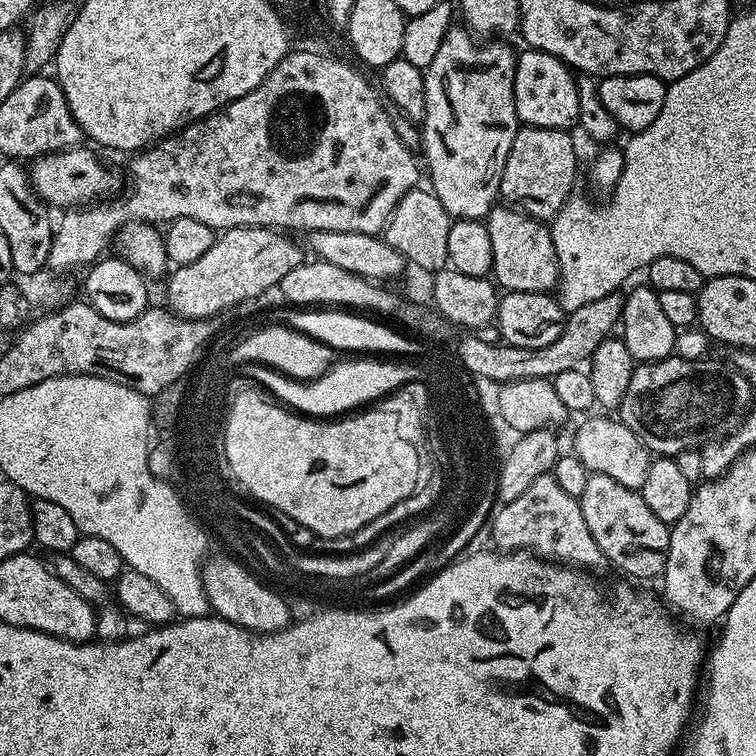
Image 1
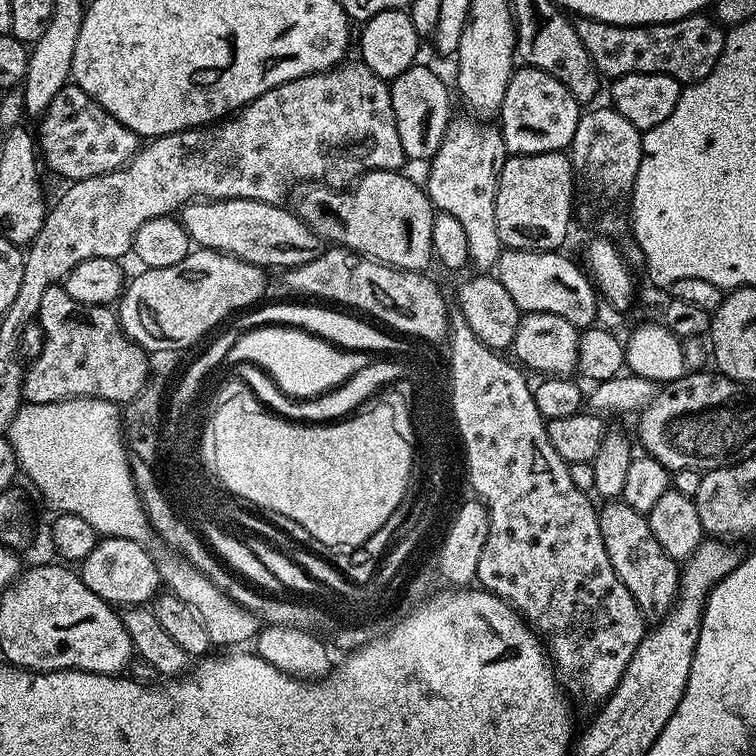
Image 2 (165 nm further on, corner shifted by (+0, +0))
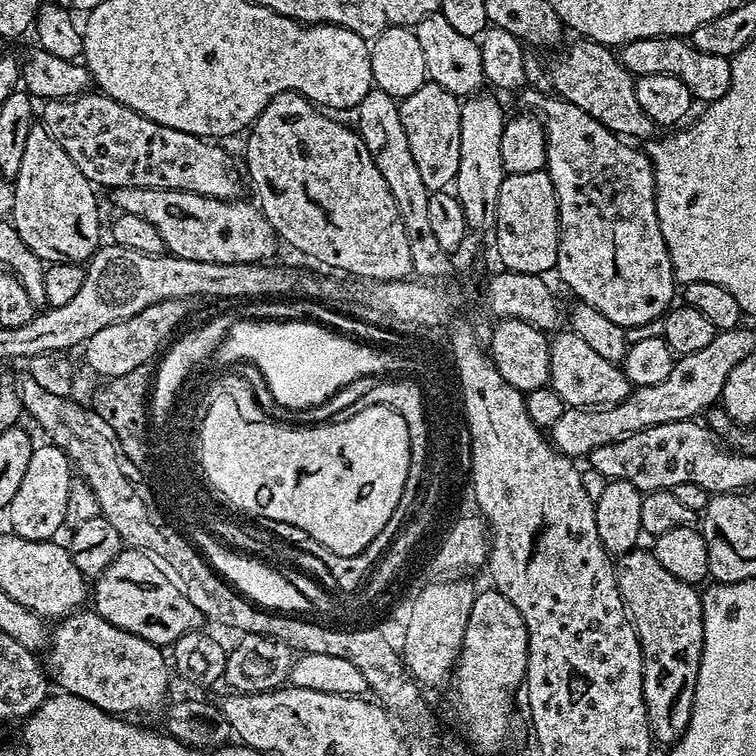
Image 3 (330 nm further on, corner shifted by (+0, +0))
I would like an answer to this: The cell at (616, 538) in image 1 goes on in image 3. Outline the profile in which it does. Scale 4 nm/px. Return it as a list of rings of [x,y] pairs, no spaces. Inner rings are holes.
[[[631,548],[614,564],[616,581],[628,617],[636,627],[644,659],[644,701],[652,738],[657,745],[671,746],[682,738],[694,706],[698,666],[704,645],[704,611],[700,592],[674,578],[658,562],[655,551]]]

